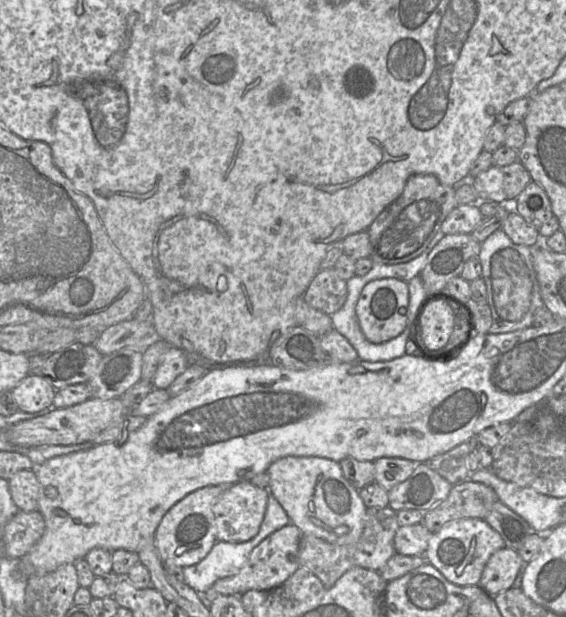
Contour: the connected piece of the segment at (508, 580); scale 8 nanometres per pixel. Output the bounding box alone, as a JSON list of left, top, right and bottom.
[479,546,524,597]

